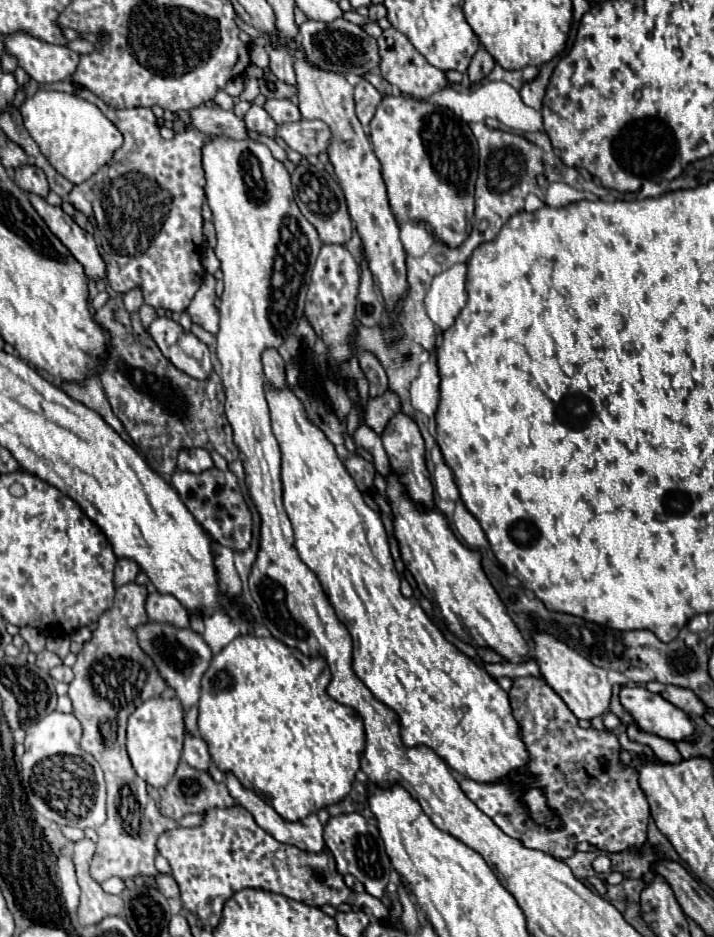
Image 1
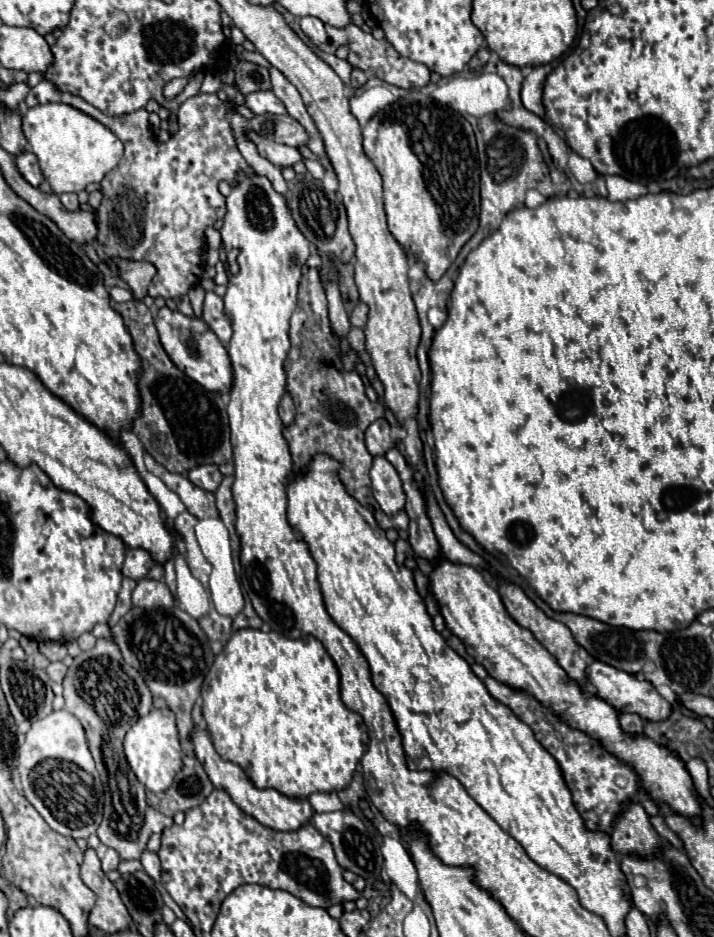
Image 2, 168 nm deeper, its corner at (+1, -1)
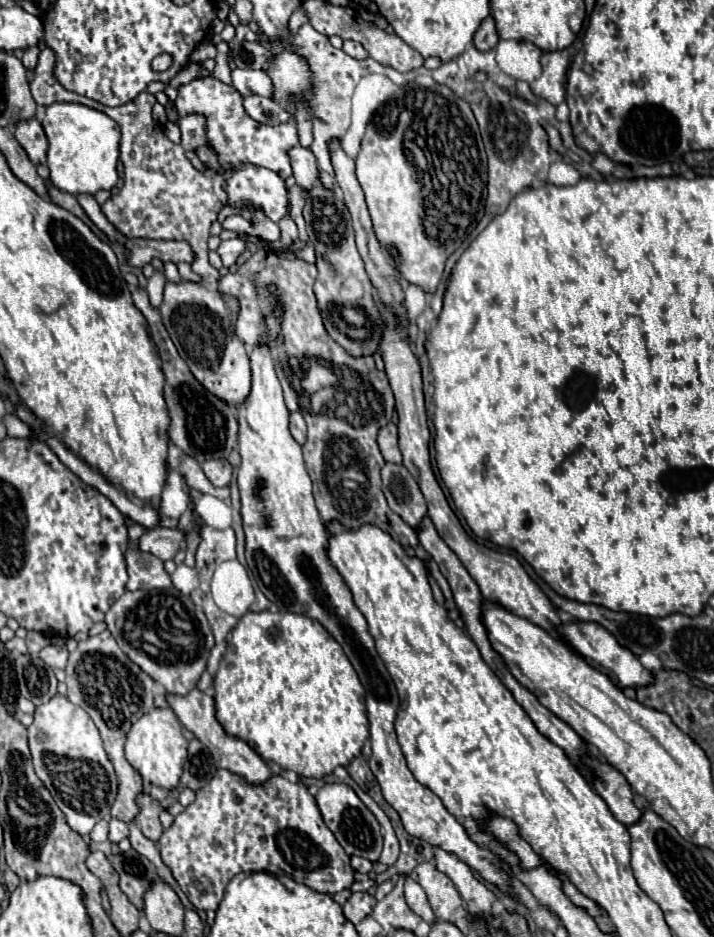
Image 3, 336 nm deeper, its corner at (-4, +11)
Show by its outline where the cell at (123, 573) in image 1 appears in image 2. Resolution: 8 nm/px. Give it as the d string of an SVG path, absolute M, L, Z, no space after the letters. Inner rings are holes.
M128 548L126 550L126 562L124 562L122 574L132 578L132 580L140 580L156 564L158 562L152 560L152 556L148 556L148 552L144 552L144 548Z

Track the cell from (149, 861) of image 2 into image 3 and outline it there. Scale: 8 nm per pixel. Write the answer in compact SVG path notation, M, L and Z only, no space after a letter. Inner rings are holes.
M143 794L143 796L141 796L141 816L139 816L137 822L139 822L141 832L143 832L149 840L153 840L153 842L159 840L159 836L161 836L161 832L163 832L161 822L159 822L159 804L157 804L157 800L153 800L149 794Z

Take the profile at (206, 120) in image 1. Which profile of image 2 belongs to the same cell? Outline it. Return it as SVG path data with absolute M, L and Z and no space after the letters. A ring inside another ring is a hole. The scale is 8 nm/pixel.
M248 132L248 138L258 146L260 156L270 160L278 168L288 168L288 166L294 166L296 162L302 160L300 152L296 148L292 148L292 146L272 142L272 140L264 138L264 136L258 136L256 132Z

